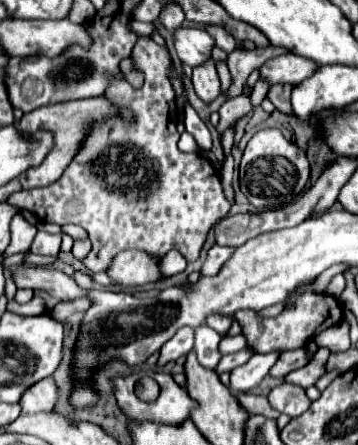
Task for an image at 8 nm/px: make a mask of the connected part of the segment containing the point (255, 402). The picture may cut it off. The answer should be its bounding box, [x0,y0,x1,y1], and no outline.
[238,393,278,419]

